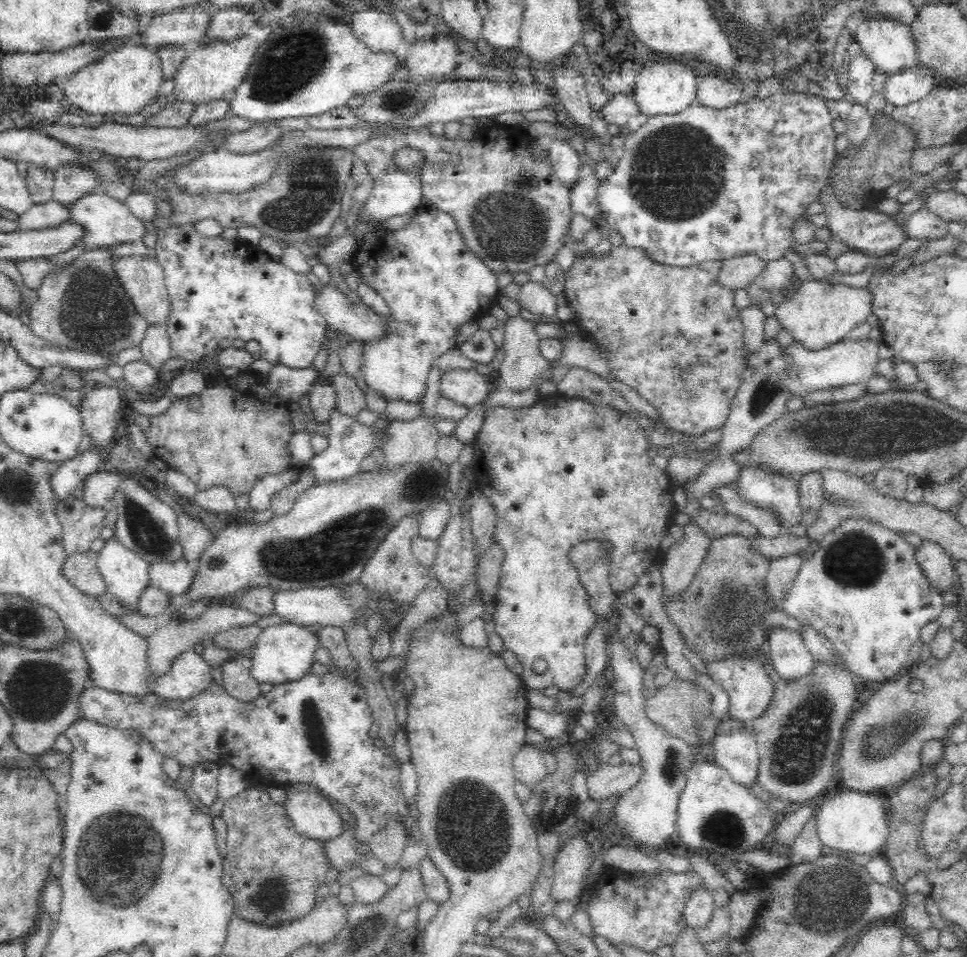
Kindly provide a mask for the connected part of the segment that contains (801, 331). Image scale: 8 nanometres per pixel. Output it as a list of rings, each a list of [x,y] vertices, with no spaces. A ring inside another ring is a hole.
[[[808,279],[775,305],[773,316],[776,317],[780,330],[786,331],[798,346],[807,351],[820,351],[828,345],[840,343],[848,338],[850,331],[866,321],[872,314],[870,310],[871,294],[865,287],[833,285],[829,282]]]

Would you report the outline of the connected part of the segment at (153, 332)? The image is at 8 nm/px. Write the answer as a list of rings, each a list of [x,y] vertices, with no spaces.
[[[148,327],[141,342],[142,360],[156,375],[165,371],[164,366],[172,358],[172,341],[167,327]]]

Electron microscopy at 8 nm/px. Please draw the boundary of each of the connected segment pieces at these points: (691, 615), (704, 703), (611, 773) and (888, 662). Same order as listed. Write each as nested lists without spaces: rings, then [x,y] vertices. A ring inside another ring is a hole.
[[[724,536],[714,539],[705,552],[702,562],[690,580],[690,584],[678,594],[668,594],[663,590],[660,597],[666,623],[674,627],[678,640],[684,648],[696,652],[705,666],[710,663],[720,663],[730,659],[753,659],[758,652],[765,652],[769,642],[771,624],[766,624],[762,618],[769,612],[767,609],[767,582],[769,560],[754,555],[749,548],[749,542],[740,536]]]
[[[674,678],[664,687],[657,689],[657,693],[645,699],[644,714],[648,723],[656,727],[662,727],[668,732],[668,735],[681,739],[684,743],[690,745],[694,739],[692,731],[692,710],[699,710],[703,714],[710,713],[711,697],[704,689],[694,691],[690,683],[682,679]]]
[[[643,760],[638,764],[622,762],[619,765],[602,763],[595,771],[588,771],[587,788],[590,800],[601,800],[604,796],[610,796],[614,792],[625,793],[644,774]]]
[[[854,515],[848,520],[840,522],[838,528],[834,528],[832,532],[826,534],[818,543],[817,550],[812,552],[809,559],[802,563],[792,590],[790,590],[790,595],[786,598],[783,611],[800,621],[804,626],[812,627],[816,633],[826,637],[834,645],[839,657],[848,663],[849,670],[855,672],[861,680],[872,680],[872,682],[884,682],[885,684],[909,668],[908,656],[910,656],[912,645],[919,642],[919,632],[922,627],[925,627],[929,622],[937,621],[939,618],[945,608],[943,596],[943,594],[939,594],[926,583],[926,577],[922,576],[922,570],[920,570],[915,559],[915,548],[908,544],[905,538],[901,538],[898,533],[889,530],[886,526],[880,525],[876,521],[870,521],[864,517]]]

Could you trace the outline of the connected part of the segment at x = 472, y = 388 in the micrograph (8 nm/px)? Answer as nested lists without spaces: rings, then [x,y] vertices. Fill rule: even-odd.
[[[451,370],[442,375],[440,396],[458,406],[473,409],[483,402],[488,393],[485,376],[474,370]]]

